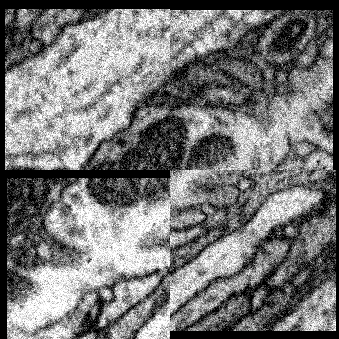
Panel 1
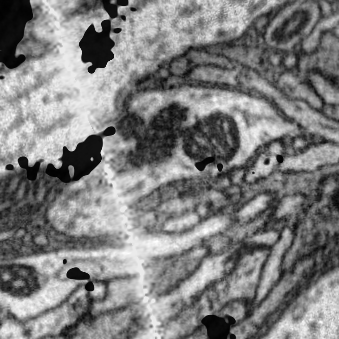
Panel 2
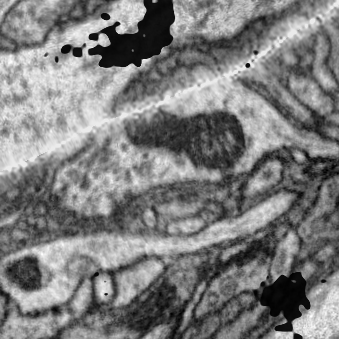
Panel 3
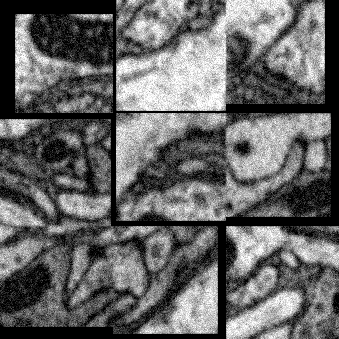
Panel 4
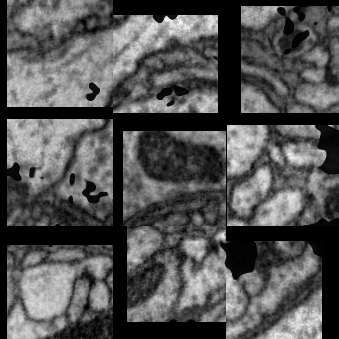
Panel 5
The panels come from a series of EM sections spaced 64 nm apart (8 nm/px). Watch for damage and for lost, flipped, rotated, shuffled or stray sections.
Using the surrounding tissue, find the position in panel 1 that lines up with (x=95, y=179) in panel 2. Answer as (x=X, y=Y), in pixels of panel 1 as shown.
(x=88, y=185)

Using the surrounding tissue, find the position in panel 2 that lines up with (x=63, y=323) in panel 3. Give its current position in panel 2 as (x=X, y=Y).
(x=56, y=322)

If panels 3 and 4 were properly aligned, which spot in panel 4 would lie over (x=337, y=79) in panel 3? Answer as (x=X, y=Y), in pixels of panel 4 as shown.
(x=103, y=193)

